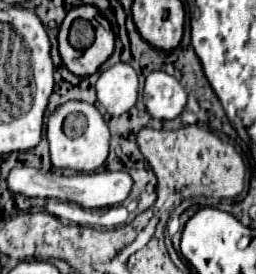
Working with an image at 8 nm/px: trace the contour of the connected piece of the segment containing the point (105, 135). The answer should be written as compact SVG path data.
M66 101L62 103L46 123L46 137L50 143L50 159L54 167L76 169L76 171L96 171L108 157L110 131L100 115L100 111L86 101Z

